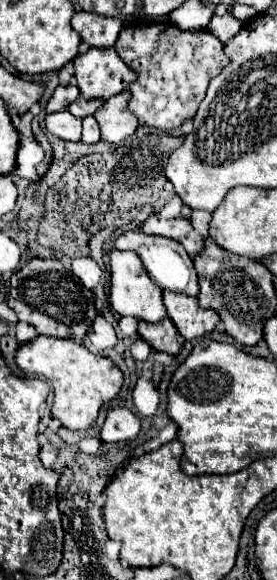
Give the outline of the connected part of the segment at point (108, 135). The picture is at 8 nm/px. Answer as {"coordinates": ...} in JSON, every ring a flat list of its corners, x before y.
{"coordinates":[[121,91,119,95,107,99,97,111,95,119,101,127,101,139,109,143,119,143,125,137,133,135,137,129,137,119,129,111,131,91]]}

